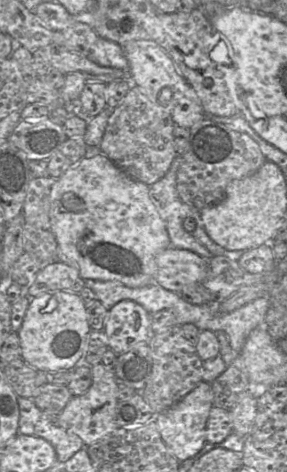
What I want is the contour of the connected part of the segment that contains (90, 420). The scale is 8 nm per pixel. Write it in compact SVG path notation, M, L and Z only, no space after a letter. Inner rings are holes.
M102 363L91 367L92 383L80 396L73 396L65 408L54 418L57 425L69 433L80 437L85 446L89 446L113 433L117 428L115 420L117 398L117 378L114 371L108 370Z

